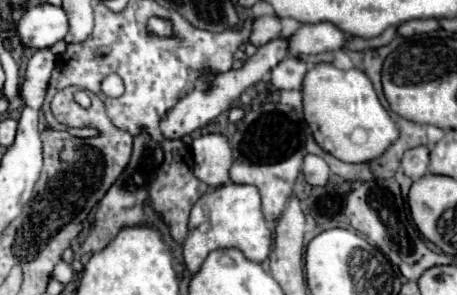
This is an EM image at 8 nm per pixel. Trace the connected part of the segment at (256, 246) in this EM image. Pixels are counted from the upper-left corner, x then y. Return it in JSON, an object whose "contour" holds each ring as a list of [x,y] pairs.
{"contour":[[[228,183],[220,189],[214,189],[198,199],[192,207],[190,223],[188,223],[188,237],[184,241],[184,263],[186,269],[194,275],[198,273],[200,265],[208,257],[210,251],[222,247],[234,247],[244,253],[250,261],[262,263],[272,247],[272,231],[268,229],[264,215],[260,211],[260,195],[258,189],[252,185],[234,185]]]}

